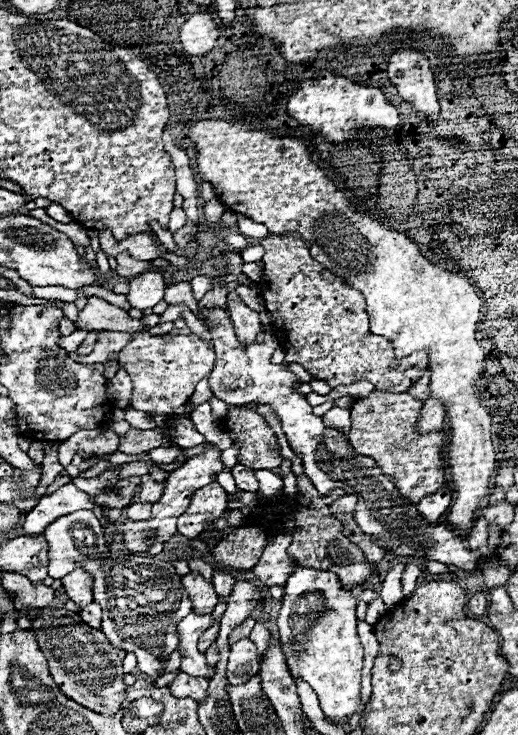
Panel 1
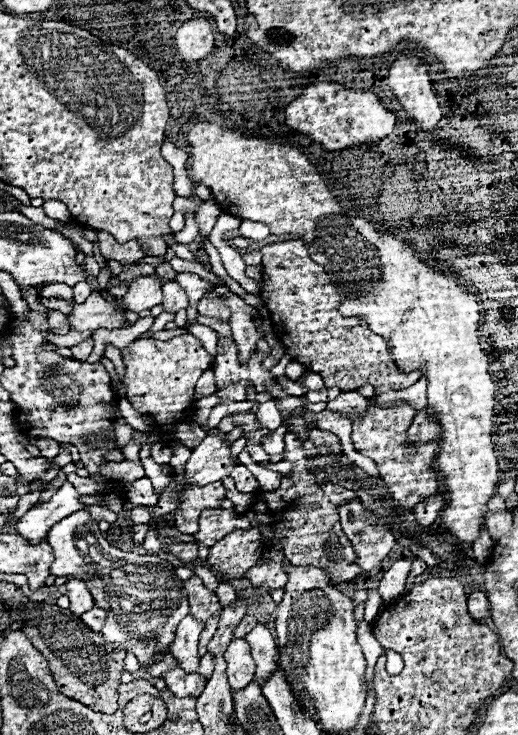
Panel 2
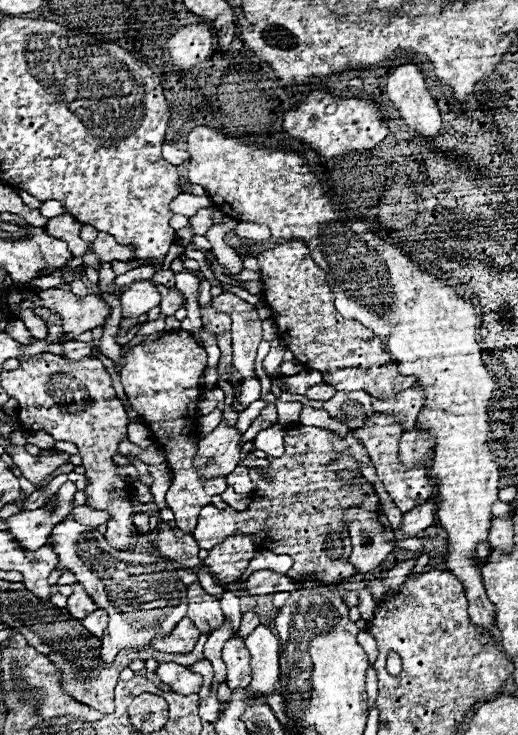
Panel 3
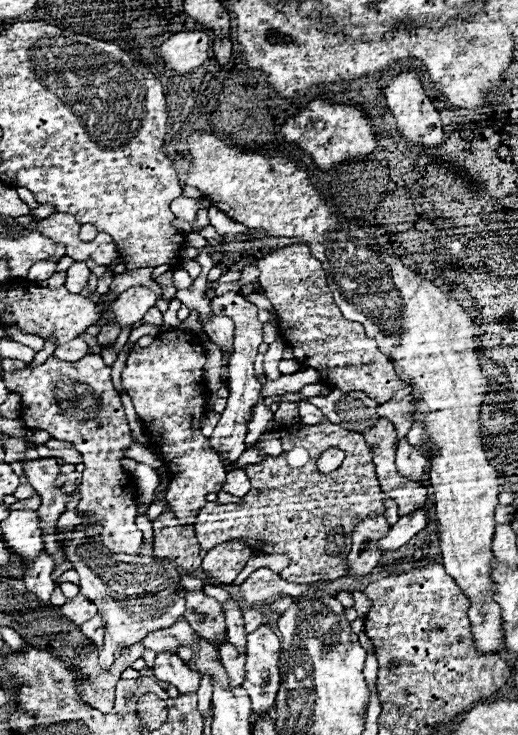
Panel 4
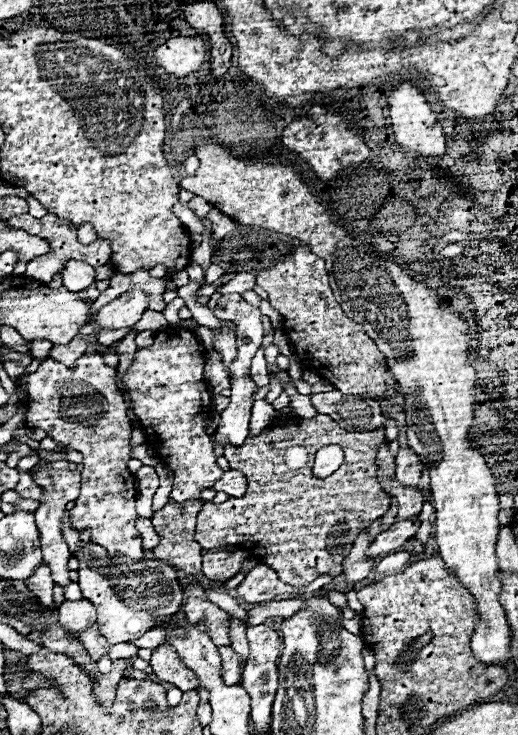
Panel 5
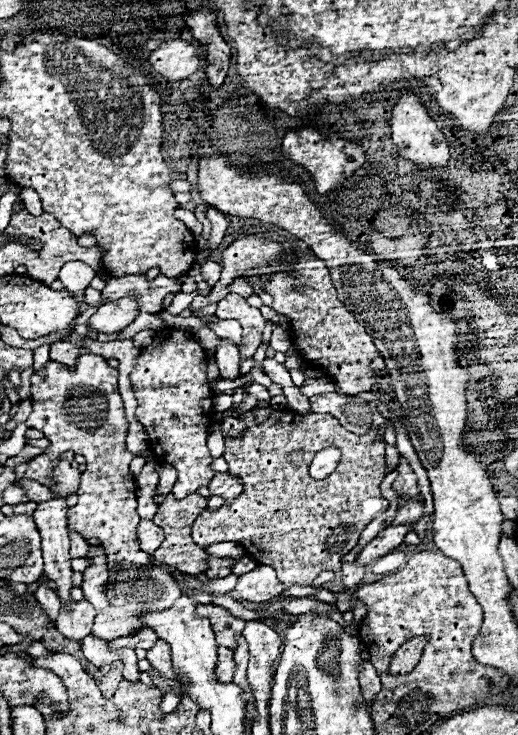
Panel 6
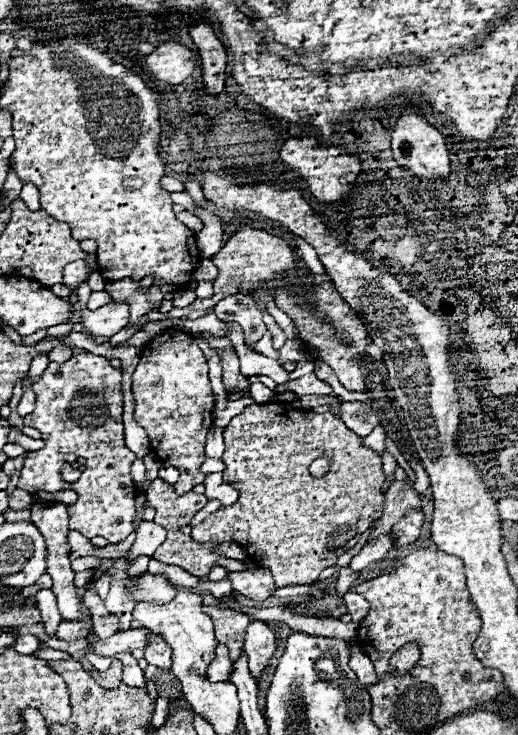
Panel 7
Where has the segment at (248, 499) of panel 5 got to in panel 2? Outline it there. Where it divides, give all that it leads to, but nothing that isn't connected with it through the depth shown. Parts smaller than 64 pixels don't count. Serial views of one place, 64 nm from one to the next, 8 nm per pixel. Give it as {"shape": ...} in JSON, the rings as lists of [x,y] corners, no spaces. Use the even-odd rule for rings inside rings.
{"shape":[[[310,430],[308,440],[312,440],[316,446],[328,446],[332,448],[332,452],[340,452],[340,438],[332,432],[324,432],[324,430]],[[286,434],[285,460],[292,462],[292,476],[290,480],[282,478],[282,486],[276,492],[258,492],[254,498],[254,504],[250,512],[236,516],[234,510],[206,510],[200,516],[200,530],[194,534],[194,538],[202,544],[212,548],[218,540],[228,536],[234,530],[246,530],[246,528],[258,528],[262,532],[262,544],[264,548],[270,544],[276,544],[280,538],[284,538],[284,556],[290,560],[292,566],[316,566],[332,574],[332,580],[336,584],[350,582],[358,578],[364,570],[356,564],[356,552],[350,544],[350,540],[344,536],[340,518],[338,518],[338,504],[356,498],[352,490],[346,490],[336,484],[324,484],[318,486],[326,478],[326,472],[308,472],[306,470],[306,456],[302,450],[300,440],[294,434]]]}

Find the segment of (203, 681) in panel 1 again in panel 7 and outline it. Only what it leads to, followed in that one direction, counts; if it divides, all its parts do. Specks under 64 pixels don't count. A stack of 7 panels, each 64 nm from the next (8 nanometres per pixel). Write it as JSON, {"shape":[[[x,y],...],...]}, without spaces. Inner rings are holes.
{"shape":[[[152,634],[150,636],[150,644],[144,648],[144,658],[148,660],[148,664],[162,668],[164,672],[170,672],[170,664],[172,664],[172,648],[162,640],[162,636]]]}

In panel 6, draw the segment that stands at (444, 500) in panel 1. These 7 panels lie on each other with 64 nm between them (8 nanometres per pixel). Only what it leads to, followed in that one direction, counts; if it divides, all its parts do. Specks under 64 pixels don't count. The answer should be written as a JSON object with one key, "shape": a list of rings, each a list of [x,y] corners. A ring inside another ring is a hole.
{"shape":[[[402,524],[402,526],[388,526],[384,528],[372,542],[368,542],[364,546],[364,550],[358,554],[356,562],[366,566],[366,564],[372,564],[376,562],[378,558],[390,554],[392,550],[396,550],[402,542],[404,542],[404,536],[410,532],[410,524]]]}

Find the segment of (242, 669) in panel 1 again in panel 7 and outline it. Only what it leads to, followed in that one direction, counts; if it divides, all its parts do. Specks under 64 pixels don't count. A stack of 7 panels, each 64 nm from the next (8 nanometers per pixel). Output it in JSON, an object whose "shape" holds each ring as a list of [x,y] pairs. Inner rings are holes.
{"shape":[[[218,644],[216,658],[208,666],[208,680],[210,682],[226,682],[230,674],[232,674],[232,658],[228,654],[228,648]]]}

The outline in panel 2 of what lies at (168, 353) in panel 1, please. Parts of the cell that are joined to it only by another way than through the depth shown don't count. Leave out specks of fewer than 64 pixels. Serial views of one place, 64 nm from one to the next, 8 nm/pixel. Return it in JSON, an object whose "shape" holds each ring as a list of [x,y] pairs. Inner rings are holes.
{"shape":[[[182,334],[168,342],[156,338],[136,338],[130,346],[122,348],[120,352],[126,366],[126,378],[124,378],[124,384],[128,384],[126,396],[138,412],[148,414],[156,420],[156,430],[160,438],[166,440],[174,450],[170,466],[182,480],[182,468],[190,458],[192,450],[184,448],[178,440],[174,440],[174,428],[178,422],[190,419],[194,386],[198,378],[212,368],[212,356],[202,348],[202,342],[192,334]]]}

